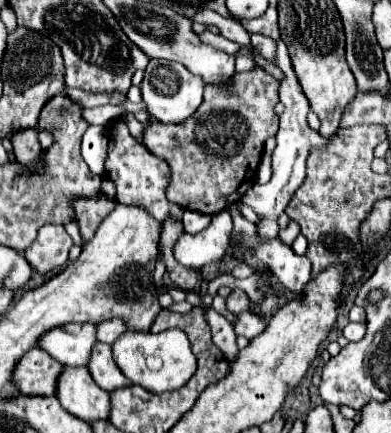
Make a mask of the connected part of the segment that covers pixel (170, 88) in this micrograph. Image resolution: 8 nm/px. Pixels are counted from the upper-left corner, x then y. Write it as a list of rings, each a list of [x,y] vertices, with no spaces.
[[[151,59],[145,69],[141,93],[143,93],[143,101],[149,113],[155,119],[163,123],[181,123],[189,115],[193,115],[197,107],[203,103],[203,87],[205,87],[203,79],[189,73],[181,63],[165,61],[165,59]]]

